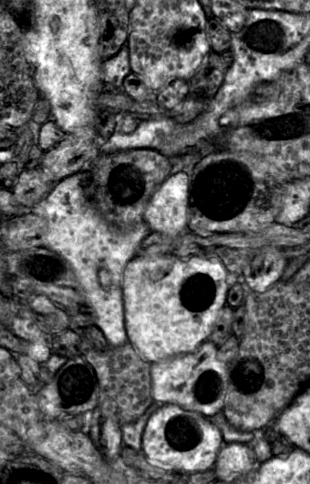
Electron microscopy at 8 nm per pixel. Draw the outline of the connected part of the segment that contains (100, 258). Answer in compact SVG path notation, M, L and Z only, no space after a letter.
M75 173L54 184L51 192L36 207L31 208L31 212L46 221L44 246L61 255L70 264L82 288L85 303L94 312L95 325L100 328L110 347L119 347L128 343L124 322L123 272L127 263L138 255L143 239L152 231L145 222L128 231L120 231L107 223L94 204L85 197L81 173Z

